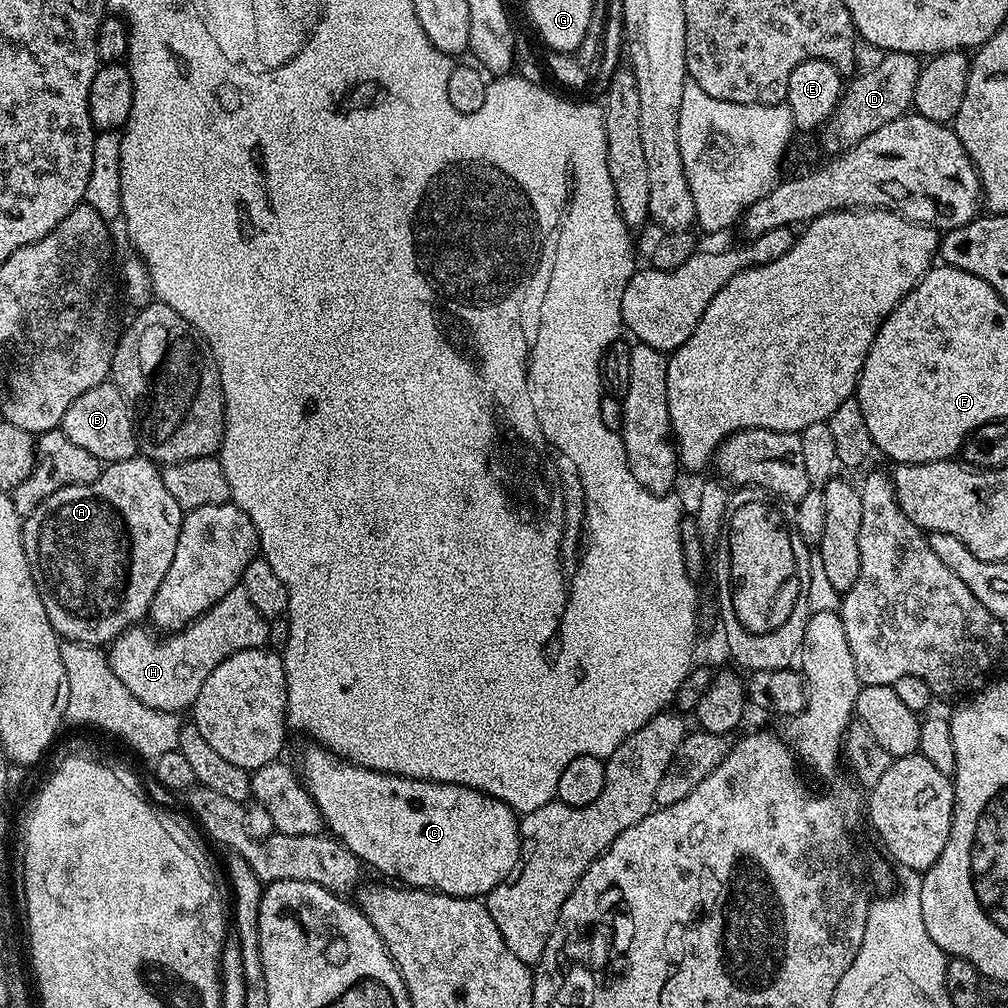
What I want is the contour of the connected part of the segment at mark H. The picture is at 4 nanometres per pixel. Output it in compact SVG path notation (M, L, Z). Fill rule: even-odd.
M242 586L230 590L226 598L214 602L210 610L206 610L199 616L193 624L187 628L165 635L164 640L156 644L156 640L151 636L153 633L144 626L133 626L127 628L122 635L116 637L107 649L106 655L109 666L113 668L114 674L120 678L131 694L134 694L138 701L144 702L146 706L152 706L156 710L170 711L177 714L191 709L192 704L198 698L198 690L202 690L202 682L214 674L214 670L222 662L226 662L228 656L238 654L242 650L251 648L262 648L268 642L268 621L258 610L254 610L254 602L250 602L250 594Z

